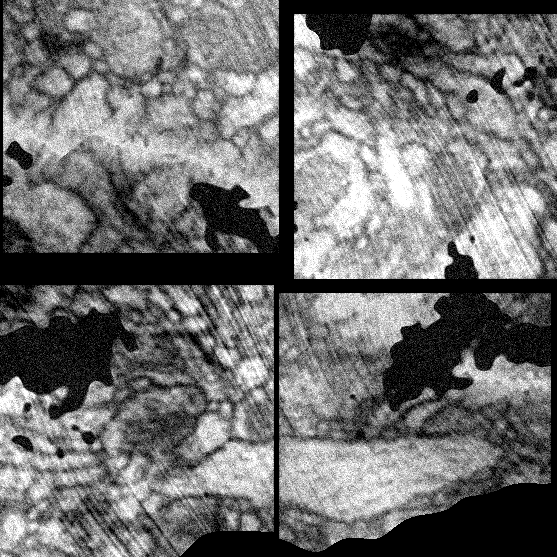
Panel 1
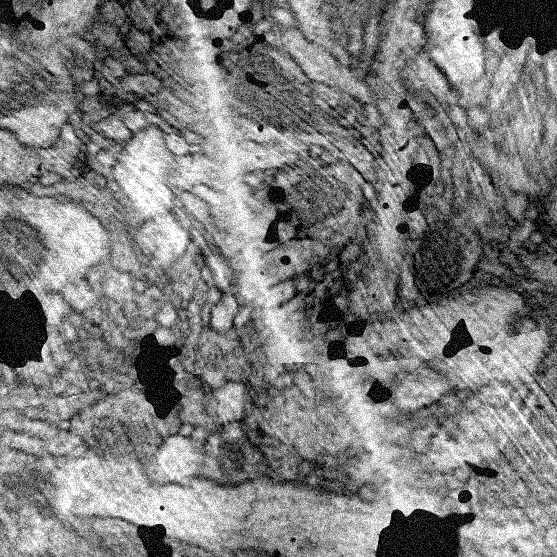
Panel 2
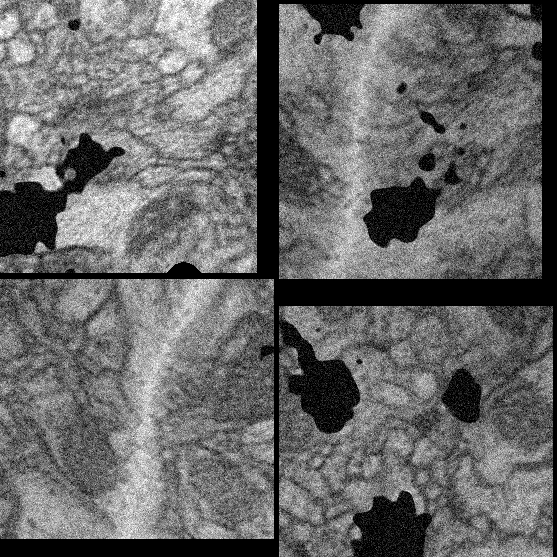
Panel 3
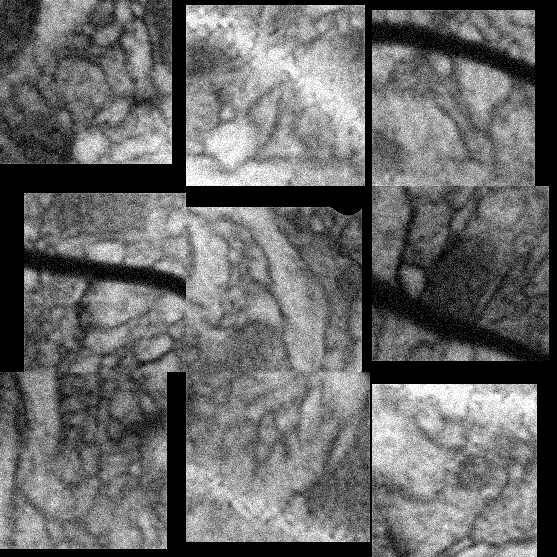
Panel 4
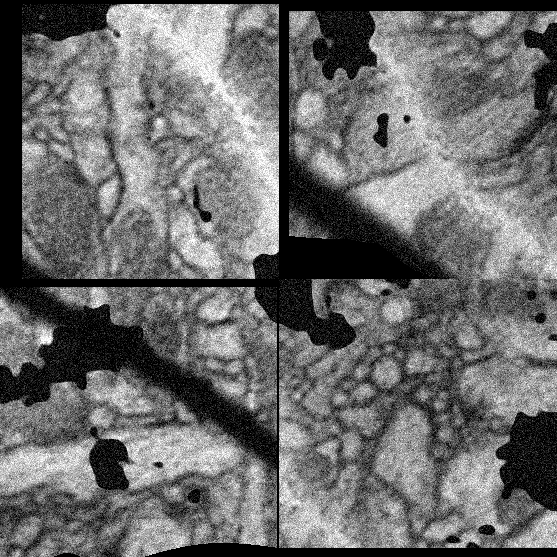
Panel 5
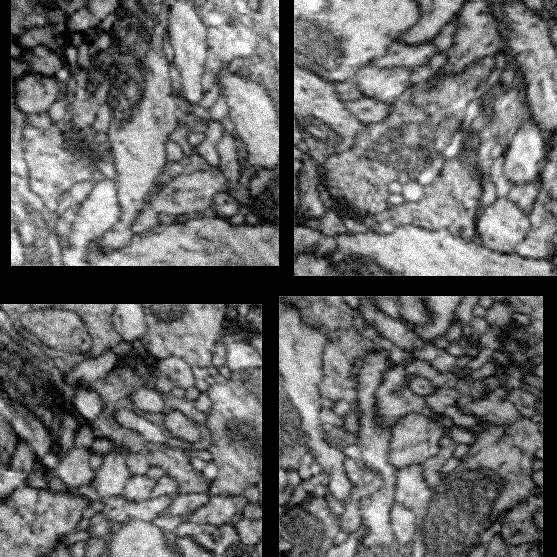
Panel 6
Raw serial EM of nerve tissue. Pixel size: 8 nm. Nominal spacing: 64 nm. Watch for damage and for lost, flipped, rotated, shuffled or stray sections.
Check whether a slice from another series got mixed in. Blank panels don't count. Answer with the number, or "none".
none

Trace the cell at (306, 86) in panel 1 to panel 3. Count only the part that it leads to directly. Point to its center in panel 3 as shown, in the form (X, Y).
(191, 378)

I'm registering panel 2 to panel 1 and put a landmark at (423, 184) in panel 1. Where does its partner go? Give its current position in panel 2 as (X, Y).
(409, 247)

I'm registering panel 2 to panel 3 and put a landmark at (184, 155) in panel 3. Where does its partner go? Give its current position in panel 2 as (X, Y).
(45, 414)

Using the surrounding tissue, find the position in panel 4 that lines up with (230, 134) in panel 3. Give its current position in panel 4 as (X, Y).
(385, 535)

